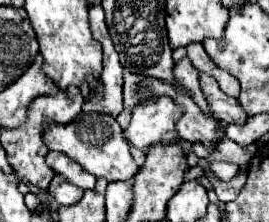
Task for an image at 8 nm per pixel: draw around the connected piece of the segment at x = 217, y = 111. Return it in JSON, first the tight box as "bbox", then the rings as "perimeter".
{"bbox":[199,72,243,124],"perimeter":[[[199,72],[199,84],[201,84],[201,90],[203,90],[207,102],[209,102],[213,118],[217,118],[223,124],[231,124],[231,122],[237,122],[241,118],[243,108],[239,106],[239,102],[235,98],[227,96],[219,88],[217,80],[211,74]]]}

